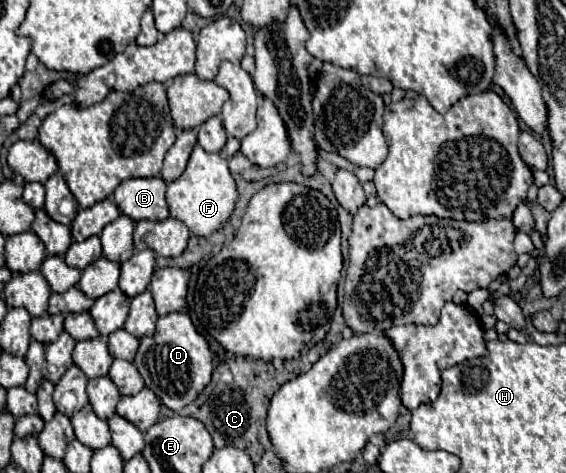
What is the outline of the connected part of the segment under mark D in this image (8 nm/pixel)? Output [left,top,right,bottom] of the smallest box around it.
[133,312,213,412]

